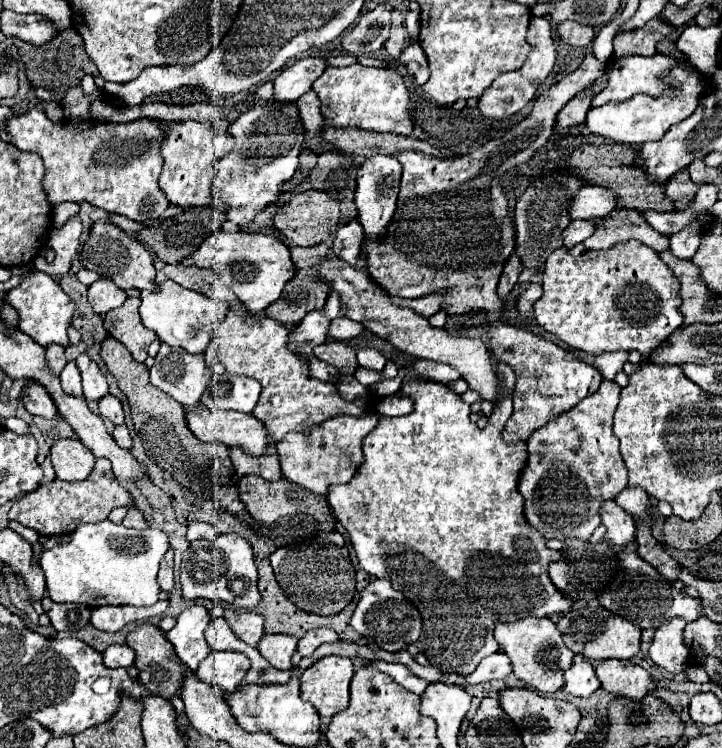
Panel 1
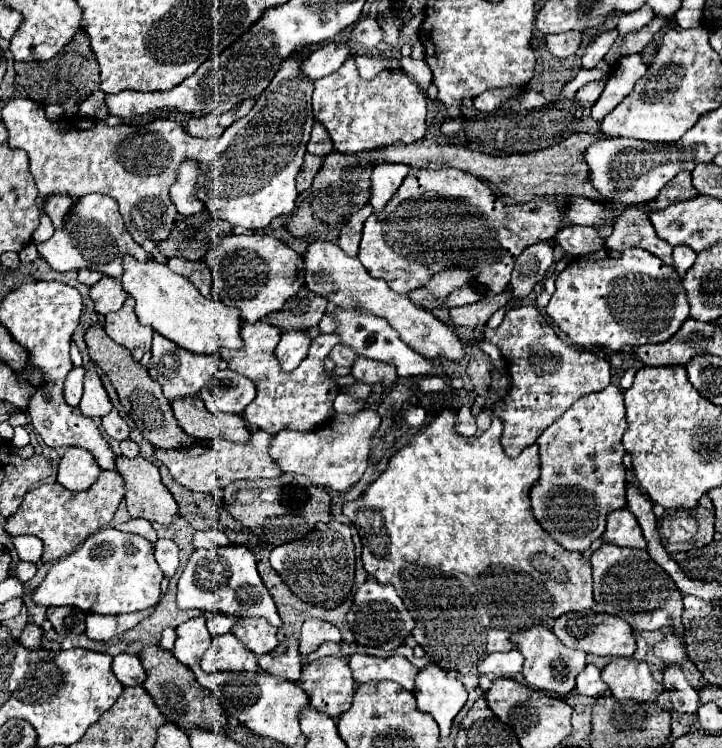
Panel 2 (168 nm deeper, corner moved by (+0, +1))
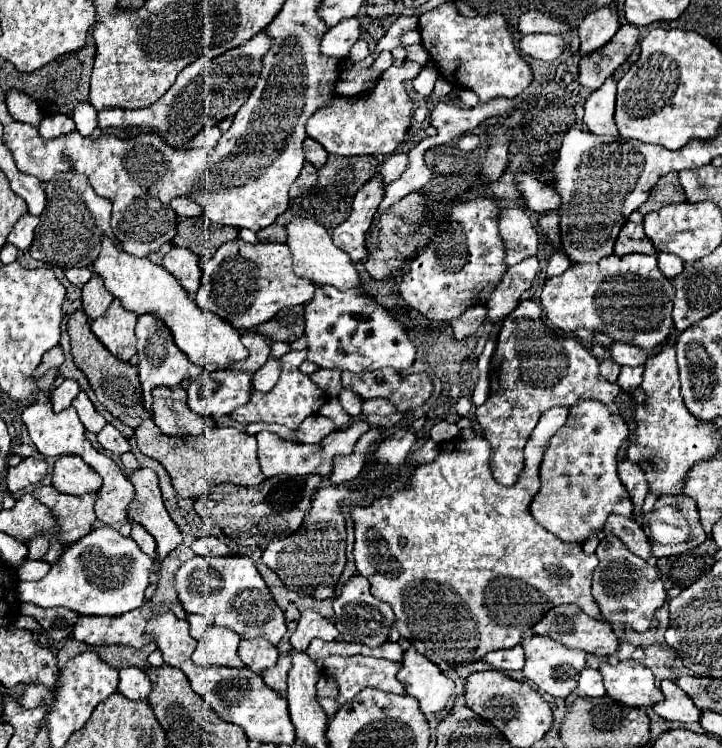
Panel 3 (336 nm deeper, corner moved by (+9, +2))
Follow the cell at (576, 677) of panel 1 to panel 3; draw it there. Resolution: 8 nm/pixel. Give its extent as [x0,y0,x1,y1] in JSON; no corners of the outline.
[577,668,605,698]

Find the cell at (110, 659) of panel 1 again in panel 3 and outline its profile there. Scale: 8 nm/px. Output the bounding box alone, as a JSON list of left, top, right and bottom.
[119,666,151,700]

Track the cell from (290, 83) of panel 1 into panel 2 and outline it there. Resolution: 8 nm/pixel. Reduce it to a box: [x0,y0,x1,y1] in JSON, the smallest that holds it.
[302,43,350,79]

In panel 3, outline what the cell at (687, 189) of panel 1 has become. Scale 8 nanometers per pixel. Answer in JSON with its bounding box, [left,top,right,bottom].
[639,172,685,216]

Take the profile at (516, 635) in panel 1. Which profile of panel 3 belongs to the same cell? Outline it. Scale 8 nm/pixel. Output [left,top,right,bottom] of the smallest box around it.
[521,634,585,696]

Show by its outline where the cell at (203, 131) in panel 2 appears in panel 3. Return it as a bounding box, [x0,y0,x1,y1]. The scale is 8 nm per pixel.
[191,126,221,150]

